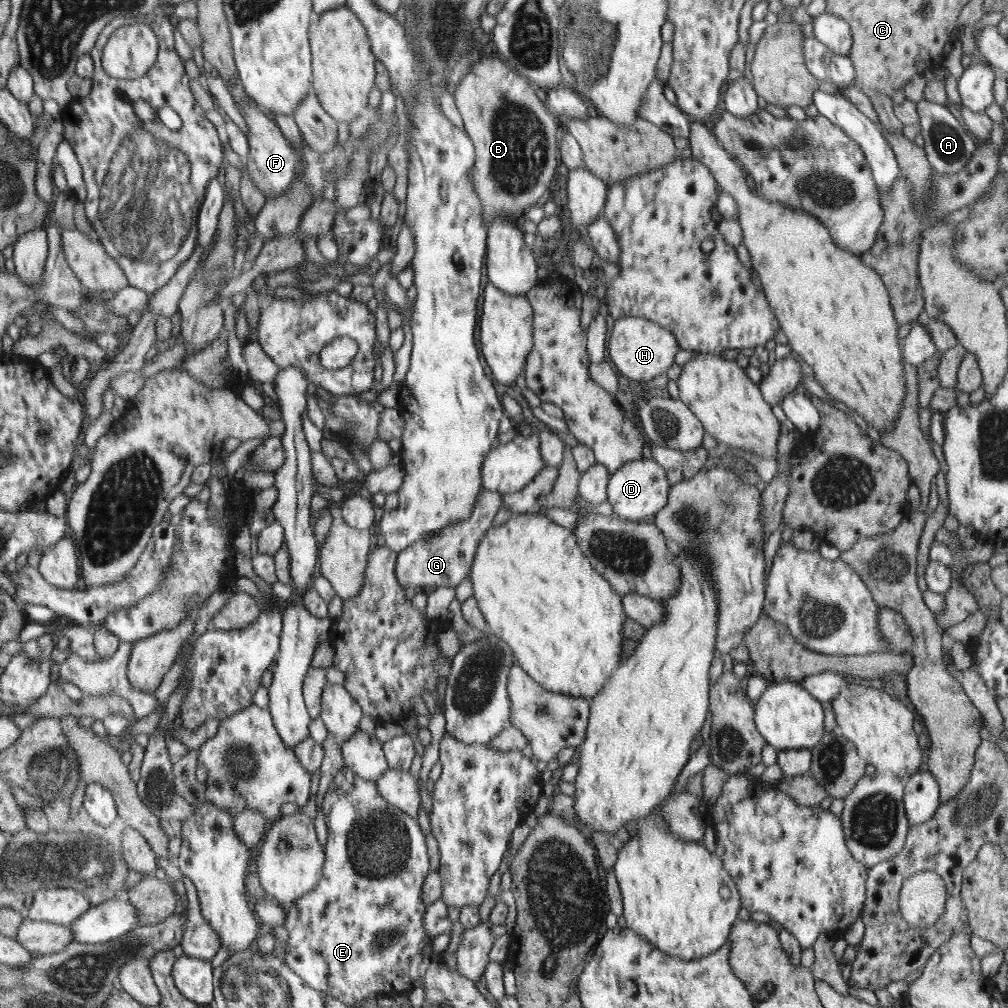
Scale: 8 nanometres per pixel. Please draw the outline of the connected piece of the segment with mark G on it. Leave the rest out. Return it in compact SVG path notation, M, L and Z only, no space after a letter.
M484 490L478 497L478 503L474 505L470 519L451 524L451 528L439 532L439 535L418 540L412 547L400 552L399 562L396 563L400 584L404 588L414 586L416 590L430 590L439 586L455 587L462 583L475 562L480 541L492 528L492 522L503 505L502 494Z

